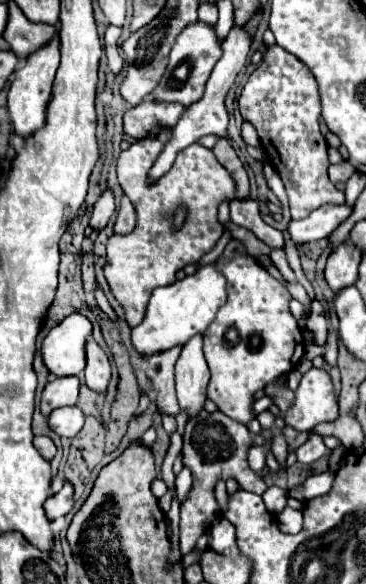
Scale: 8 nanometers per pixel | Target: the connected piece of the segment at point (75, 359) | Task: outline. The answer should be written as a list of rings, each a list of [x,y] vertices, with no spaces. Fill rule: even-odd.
[[[73,312],[55,326],[41,344],[43,364],[53,376],[83,376],[85,340],[91,334],[91,322]]]

